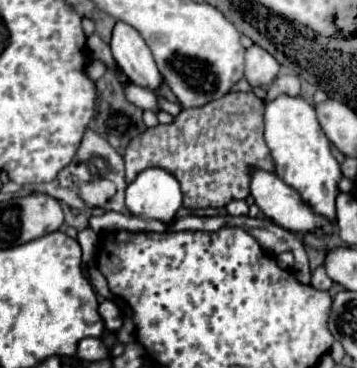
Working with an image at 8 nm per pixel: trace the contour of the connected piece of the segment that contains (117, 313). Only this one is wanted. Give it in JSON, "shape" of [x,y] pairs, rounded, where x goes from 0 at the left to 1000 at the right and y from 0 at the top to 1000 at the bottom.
{"shape":[[[294,813],[294,818],[277,829],[277,856],[283,856],[289,878],[294,878],[294,894],[328,899],[328,894],[339,889],[339,840],[333,840],[317,818]]]}

